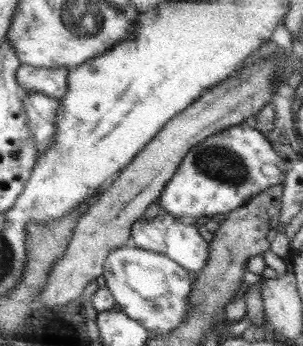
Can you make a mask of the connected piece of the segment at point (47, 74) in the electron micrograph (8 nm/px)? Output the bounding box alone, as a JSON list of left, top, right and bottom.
[16,64,68,100]

